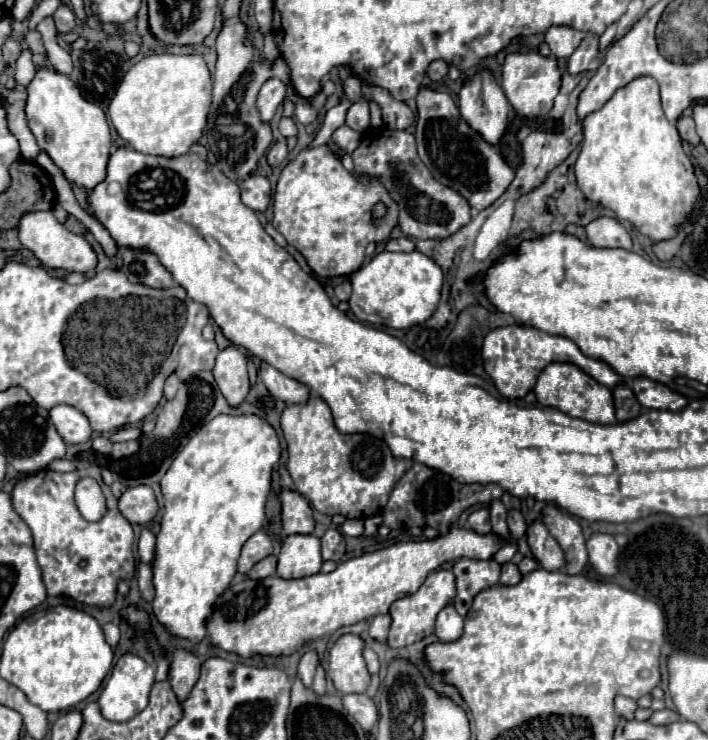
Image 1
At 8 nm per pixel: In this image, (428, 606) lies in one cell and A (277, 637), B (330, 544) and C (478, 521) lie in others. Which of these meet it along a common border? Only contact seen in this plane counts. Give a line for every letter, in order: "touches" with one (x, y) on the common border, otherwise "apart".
A: touches (414, 591)
B: apart
C: apart

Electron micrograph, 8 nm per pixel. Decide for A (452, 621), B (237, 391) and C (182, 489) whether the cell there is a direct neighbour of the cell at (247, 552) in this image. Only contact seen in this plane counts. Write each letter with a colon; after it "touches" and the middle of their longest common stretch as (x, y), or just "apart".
A: apart
B: apart
C: touches (241, 548)

